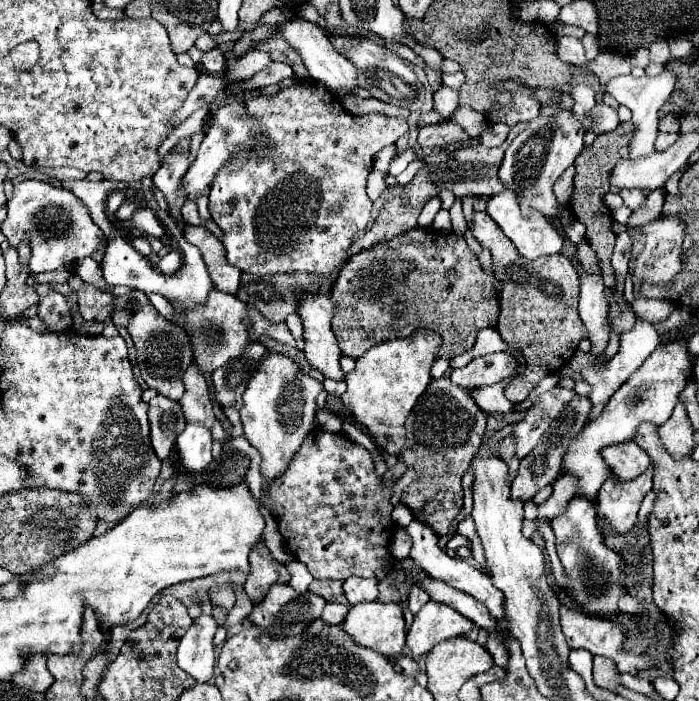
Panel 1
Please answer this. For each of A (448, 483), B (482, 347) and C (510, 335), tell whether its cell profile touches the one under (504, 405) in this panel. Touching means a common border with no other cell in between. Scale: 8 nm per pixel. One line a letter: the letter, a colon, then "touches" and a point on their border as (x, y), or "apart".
A: touches (479, 406)
B: apart
C: touches (506, 396)

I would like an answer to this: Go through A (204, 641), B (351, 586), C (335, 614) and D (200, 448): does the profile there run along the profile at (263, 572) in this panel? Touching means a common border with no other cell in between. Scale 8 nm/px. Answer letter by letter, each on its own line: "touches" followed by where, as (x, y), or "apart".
A: apart
B: apart
C: apart
D: apart

